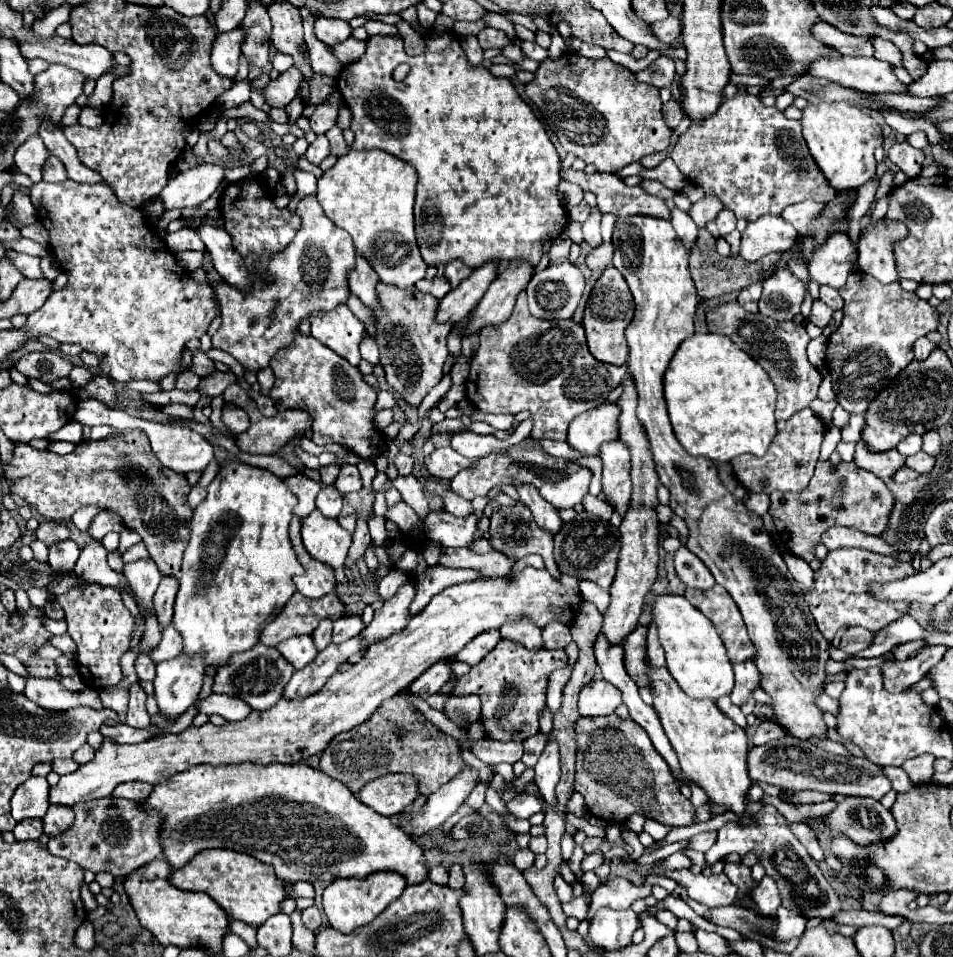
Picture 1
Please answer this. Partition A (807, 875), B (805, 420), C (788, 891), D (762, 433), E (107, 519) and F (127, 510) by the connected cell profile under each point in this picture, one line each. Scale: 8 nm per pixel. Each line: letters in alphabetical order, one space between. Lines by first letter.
A C
B
D
E
F

